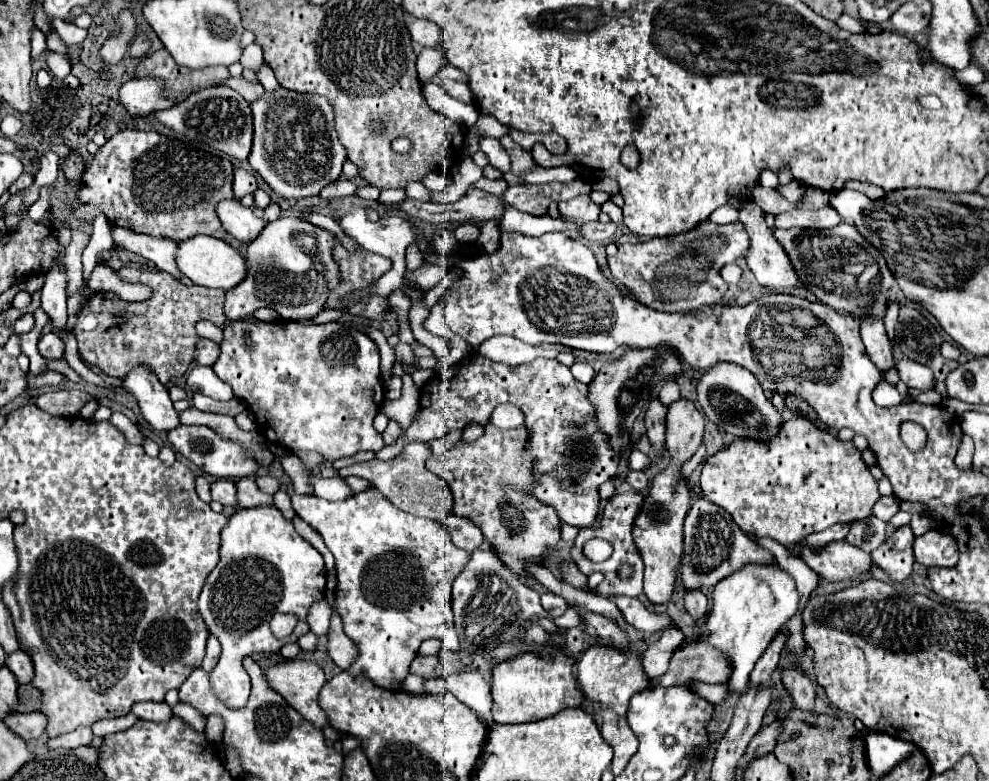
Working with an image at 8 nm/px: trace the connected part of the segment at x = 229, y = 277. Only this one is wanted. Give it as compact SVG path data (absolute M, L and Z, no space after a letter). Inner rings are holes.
M197 235L195 239L187 239L179 243L177 265L195 285L223 289L223 291L237 287L237 283L245 281L245 275L247 275L247 259L241 251L233 249L231 245L227 245L217 237L205 237L205 235Z

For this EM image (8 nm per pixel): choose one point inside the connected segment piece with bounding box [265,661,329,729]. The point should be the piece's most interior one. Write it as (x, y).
(299, 682)

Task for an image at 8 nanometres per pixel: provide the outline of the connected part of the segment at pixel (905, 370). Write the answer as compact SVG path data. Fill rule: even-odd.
M903 359L895 367L901 375L901 381L907 387L913 387L917 391L931 391L933 389L933 373L929 371L929 367L915 363L911 359Z

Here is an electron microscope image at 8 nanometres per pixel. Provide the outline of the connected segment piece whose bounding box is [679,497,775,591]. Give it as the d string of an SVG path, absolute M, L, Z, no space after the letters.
M699 497L693 503L693 507L689 509L689 517L685 517L683 559L679 571L679 579L687 591L713 587L747 563L773 563L773 561L775 559L771 551L767 551L753 537L743 533L725 509L717 507L715 503L709 503L709 499L705 497Z

